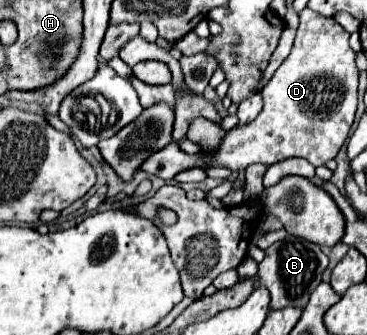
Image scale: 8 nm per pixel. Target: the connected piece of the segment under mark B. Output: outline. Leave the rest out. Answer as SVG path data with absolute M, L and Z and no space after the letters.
M288 235L282 241L272 243L266 251L264 261L258 265L258 281L270 291L270 309L284 307L306 307L310 293L320 285L322 273L328 267L328 257L316 243Z

